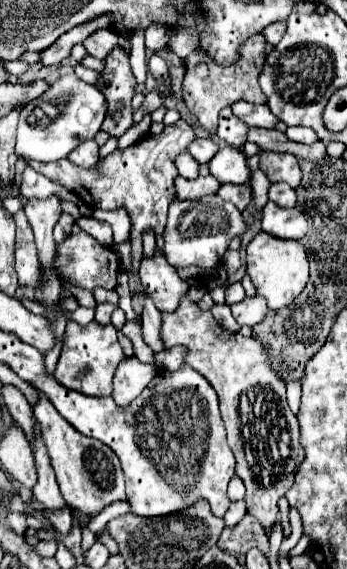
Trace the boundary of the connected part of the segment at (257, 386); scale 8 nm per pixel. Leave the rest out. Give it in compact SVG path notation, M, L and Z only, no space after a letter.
M182 297L180 307L174 313L162 313L162 339L166 349L174 345L186 345L190 349L186 363L196 369L200 375L208 379L208 383L216 389L220 399L220 411L228 433L228 445L236 457L236 475L246 485L246 505L248 513L256 515L264 529L268 531L278 521L278 499L286 495L290 485L294 483L294 473L304 459L304 449L298 441L298 421L290 411L286 401L286 385L282 377L272 369L272 353L266 343L254 337L244 337L240 333L226 331L208 311L202 311L196 303Z

